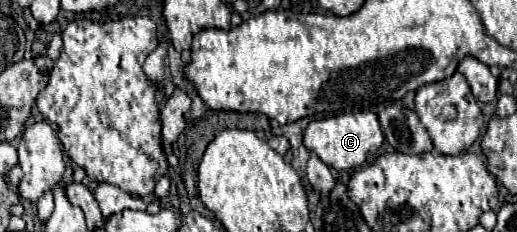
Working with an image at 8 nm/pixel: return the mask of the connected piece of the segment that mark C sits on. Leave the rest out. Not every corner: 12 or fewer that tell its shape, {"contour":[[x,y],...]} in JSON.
{"contour":[[377,114],[311,121],[303,145],[325,165],[363,165],[383,143]]}

